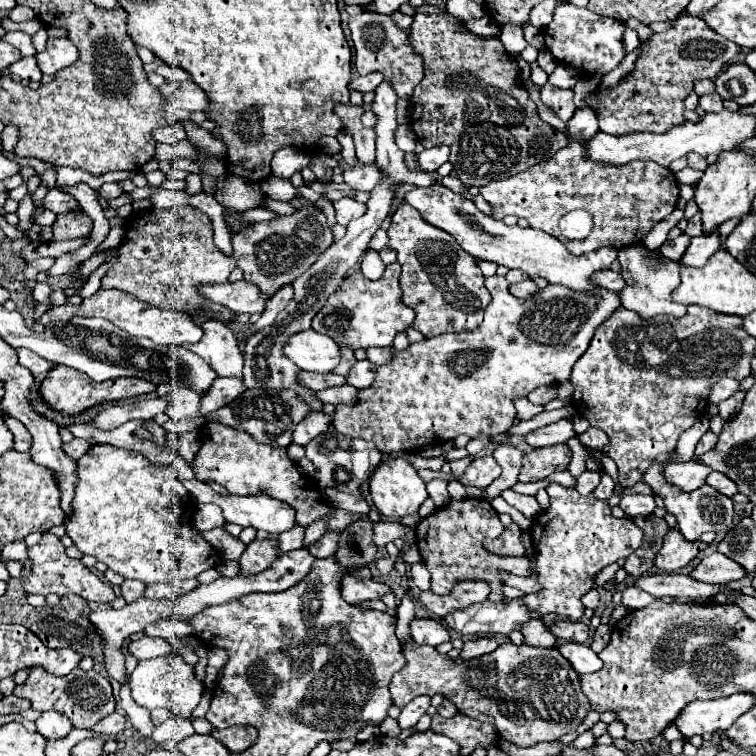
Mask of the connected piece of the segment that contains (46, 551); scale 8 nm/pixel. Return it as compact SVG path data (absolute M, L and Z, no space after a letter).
M44 533L40 543L34 545L32 549L28 549L28 557L30 557L32 569L30 569L30 575L24 579L26 593L40 593L40 595L78 593L84 599L94 601L94 603L110 603L116 597L112 587L108 583L104 583L98 575L94 575L80 559L70 559L66 555L66 547L60 543L60 537L56 537L52 533Z

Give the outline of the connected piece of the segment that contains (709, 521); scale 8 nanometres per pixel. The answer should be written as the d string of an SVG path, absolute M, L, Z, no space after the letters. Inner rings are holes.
M654 463L646 473L644 473L644 481L654 489L656 495L660 495L664 499L664 507L668 513L674 513L678 519L678 529L680 533L688 539L688 541L696 541L702 533L714 531L720 533L724 529L730 529L732 525L732 517L734 517L734 505L732 499L726 495L716 493L716 489L712 489L710 485L704 485L696 491L684 493L678 491L678 487L670 487L670 483L666 483L666 479L662 479L662 469L658 469L658 463Z

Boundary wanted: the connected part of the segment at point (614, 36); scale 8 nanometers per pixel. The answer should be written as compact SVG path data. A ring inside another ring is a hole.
M560 3L554 9L552 23L544 29L544 41L546 49L554 55L556 61L560 61L566 67L570 65L580 73L594 75L594 73L610 73L620 65L620 61L626 55L624 31L626 25L618 19L592 13L590 9L582 9L572 3Z

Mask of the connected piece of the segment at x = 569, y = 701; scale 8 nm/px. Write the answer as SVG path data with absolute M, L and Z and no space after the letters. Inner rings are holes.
M414 641L402 647L406 665L390 681L394 705L404 707L418 695L444 693L460 713L492 723L500 737L518 747L540 741L556 741L578 729L590 711L580 689L580 677L556 647L530 647L504 643L496 651L464 661L440 655L434 647L418 647Z

